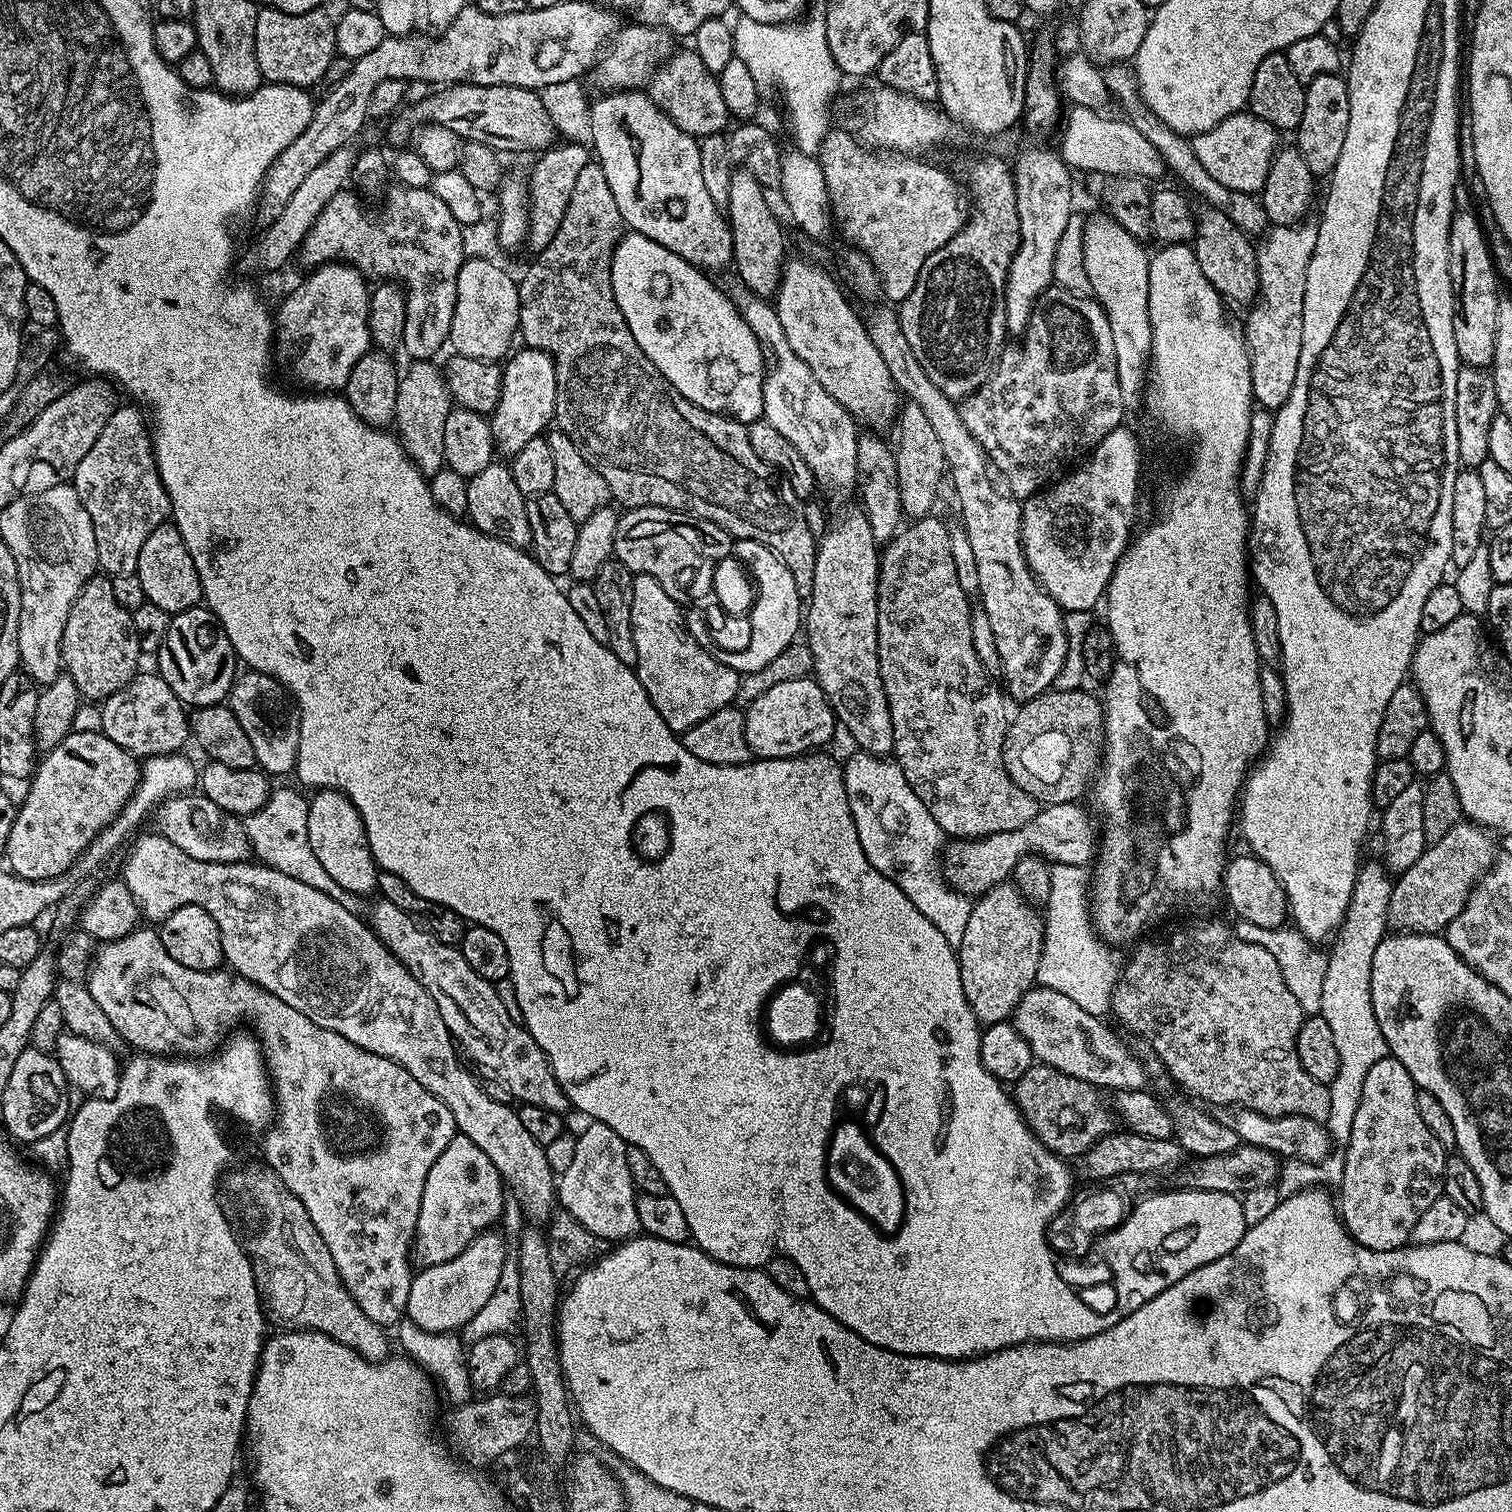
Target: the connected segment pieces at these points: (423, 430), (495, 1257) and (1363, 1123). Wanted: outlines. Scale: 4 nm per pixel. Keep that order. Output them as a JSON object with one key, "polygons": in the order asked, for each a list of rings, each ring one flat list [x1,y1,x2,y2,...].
{"polygons":[[[412,360,409,368,403,369,400,376,400,385,398,386,398,402,396,403,396,419,394,421,394,432,398,437,400,445,406,450,406,454,414,462,414,466,418,466,420,473,431,478,434,474,438,474,440,468,445,467,444,445,446,418,452,413,454,401,450,390,444,381,444,373,441,365,432,360]],[[499,1231,481,1232,468,1243,462,1254,458,1254,450,1262,421,1267,412,1277,407,1319,422,1330,459,1333,470,1318,489,1301,490,1294,501,1277,503,1262,510,1255,509,1249,504,1249,504,1244,505,1237]],[[1389,1054,1382,1058,1382,1062,1374,1062,1374,1067,1366,1073,1366,1082,1362,1085,1362,1102,1358,1102,1358,1110,1354,1113,1354,1130,1350,1130,1350,1138,1342,1152,1344,1169,1342,1170,1342,1182,1338,1185,1338,1193,1340,1192,1340,1200,1338,1196,1338,1215,1344,1222,1345,1230,1362,1246,1366,1246,1375,1252,1385,1252,1386,1250,1405,1247,1412,1239,1414,1226,1418,1226,1418,1218,1422,1218,1422,1214,1426,1214,1426,1210,1430,1210,1430,1205,1444,1191,1446,1150,1440,1145,1438,1138,1434,1138,1434,1134,1430,1134,1430,1130,1426,1130,1426,1122,1422,1122,1422,1114,1418,1114,1417,1091,1416,1084,1410,1078,1410,1070,1406,1070,1406,1066,1402,1066,1402,1062,1398,1062,1398,1058,1394,1058]]]}

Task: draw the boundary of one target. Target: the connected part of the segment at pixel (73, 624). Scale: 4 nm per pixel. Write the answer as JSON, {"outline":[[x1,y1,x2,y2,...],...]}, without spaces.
{"outline":[[104,574,92,576,71,604,63,628,61,663,83,699,103,701,138,674,142,653,132,615,127,608,118,605,111,579]]}

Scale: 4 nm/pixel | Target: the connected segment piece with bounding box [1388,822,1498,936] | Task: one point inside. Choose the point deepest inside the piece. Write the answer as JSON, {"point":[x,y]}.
{"point":[1426,897]}

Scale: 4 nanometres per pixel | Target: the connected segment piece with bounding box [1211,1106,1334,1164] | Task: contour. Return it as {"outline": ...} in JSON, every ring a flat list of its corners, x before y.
{"outline":[[1216,1106,1211,1109,1211,1114,1218,1122,1222,1122,1222,1126,1230,1126,1230,1130,1234,1130,1234,1134,1238,1134,1243,1143,1270,1150,1281,1158,1318,1164,1326,1159,1334,1148,1334,1141,1329,1136,1327,1127,1319,1120,1301,1116,1266,1116,1239,1106]]}

